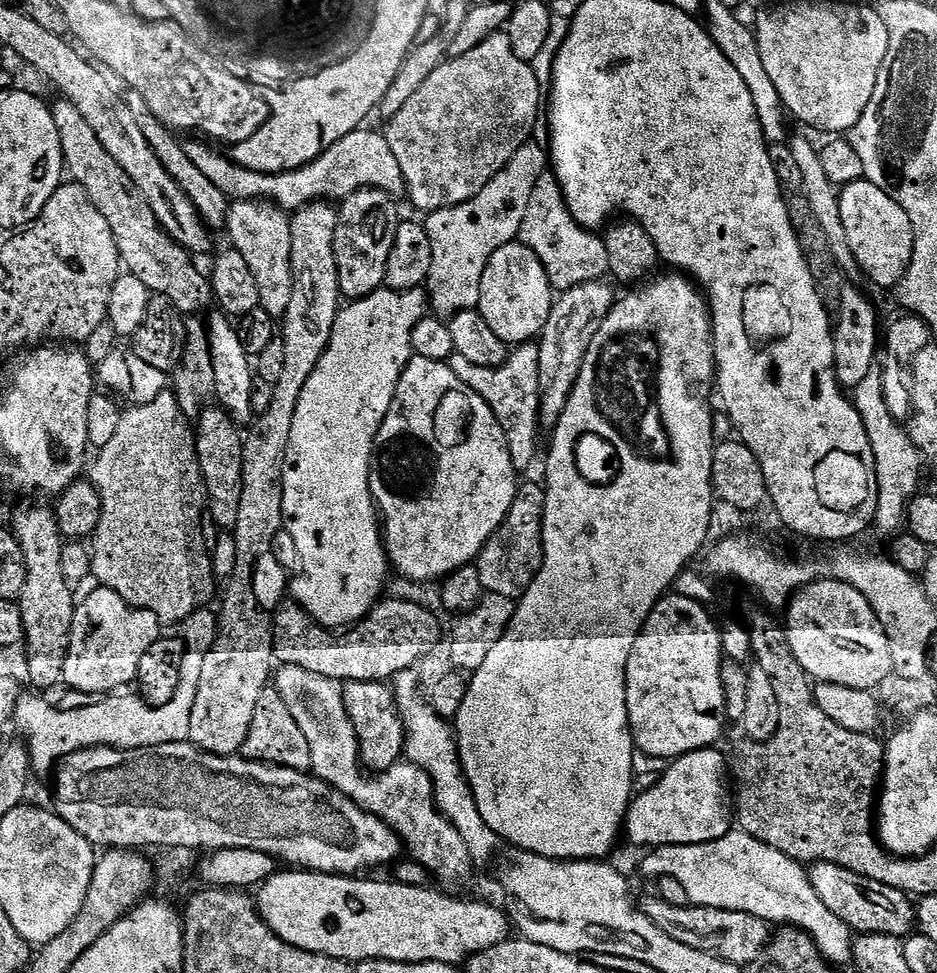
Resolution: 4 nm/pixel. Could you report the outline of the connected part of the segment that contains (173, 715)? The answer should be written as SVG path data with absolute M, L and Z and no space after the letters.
M112 694L107 698L97 699L95 702L88 702L85 708L51 708L44 701L44 698L36 698L40 700L21 699L17 709L15 719L28 720L28 736L26 743L28 747L28 755L31 759L31 771L48 772L54 766L59 765L60 759L66 755L74 755L85 749L105 748L123 750L122 748L148 748L144 750L156 750L159 744L167 744L168 746L179 745L176 736L182 736L188 740L188 731L190 730L190 714L192 709L188 704L184 704L184 700L180 700L180 704L172 704L172 708L149 708L139 695L124 696L128 694Z

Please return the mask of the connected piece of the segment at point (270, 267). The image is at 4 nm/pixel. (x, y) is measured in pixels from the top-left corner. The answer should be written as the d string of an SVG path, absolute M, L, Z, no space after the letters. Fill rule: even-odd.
M240 200L236 204L239 208L248 208L248 212L240 212L240 216L248 220L248 236L244 236L244 232L226 232L231 249L238 251L246 262L256 282L261 305L287 304L293 292L289 217L280 212L270 212L252 200ZM272 242L282 242L282 248L274 246L272 250Z

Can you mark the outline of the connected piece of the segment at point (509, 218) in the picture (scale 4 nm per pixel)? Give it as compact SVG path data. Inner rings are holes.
M534 142L524 144L515 152L514 158L466 203L429 213L424 220L426 242L432 255L432 275L427 285L438 288L434 294L437 315L447 316L475 309L480 303L480 282L485 266L494 250L511 243L519 237L526 196L530 186L536 183L534 176L548 164L547 153ZM524 172L528 172L528 192L524 192Z

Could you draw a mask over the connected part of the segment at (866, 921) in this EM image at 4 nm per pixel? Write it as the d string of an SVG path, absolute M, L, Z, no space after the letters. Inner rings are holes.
M829 863L811 865L810 881L819 903L832 910L844 926L857 928L857 933L904 938L910 929L910 922L904 919L904 906L910 900L901 891L889 890L870 878Z

